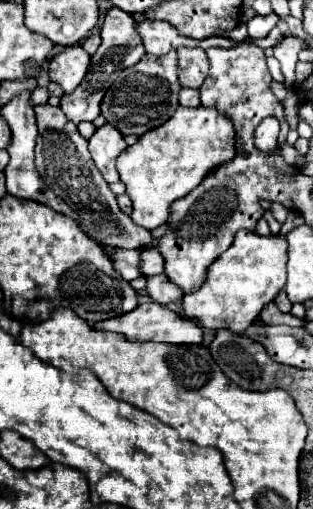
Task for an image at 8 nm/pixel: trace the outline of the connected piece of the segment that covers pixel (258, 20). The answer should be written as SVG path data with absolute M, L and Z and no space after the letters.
M255 16L249 24L247 24L247 28L249 28L249 36L253 38L253 40L257 40L257 38L267 38L267 34L271 32L271 28L273 28L273 20L271 20L271 16Z

